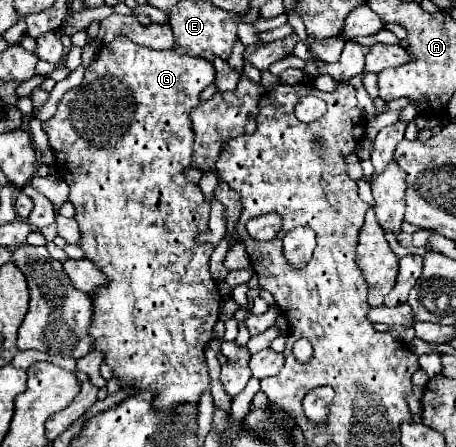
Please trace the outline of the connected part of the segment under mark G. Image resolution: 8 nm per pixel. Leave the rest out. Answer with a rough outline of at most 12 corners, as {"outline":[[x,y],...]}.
{"outline":[[104,44],[42,124],[108,276],[90,336],[156,408],[222,304],[186,178],[208,60]]}

